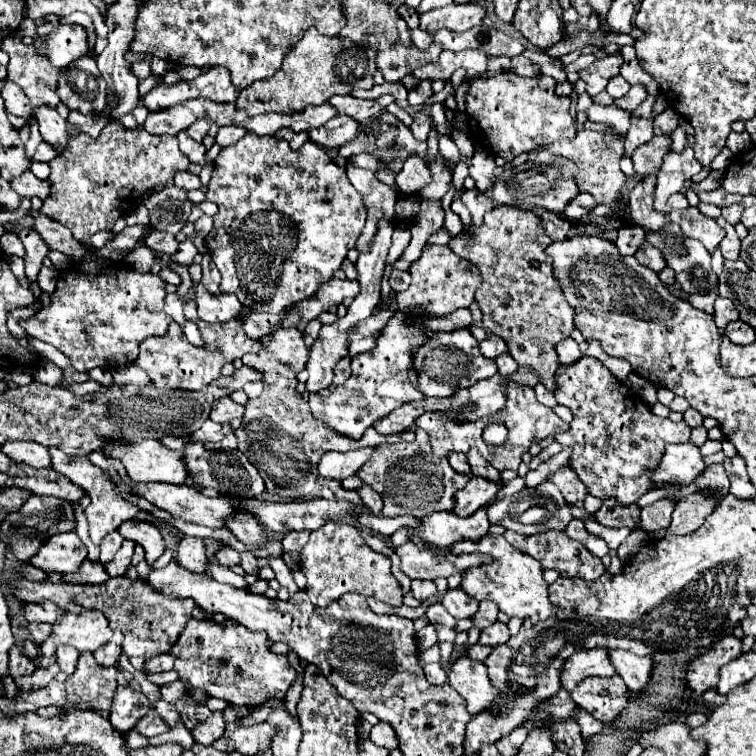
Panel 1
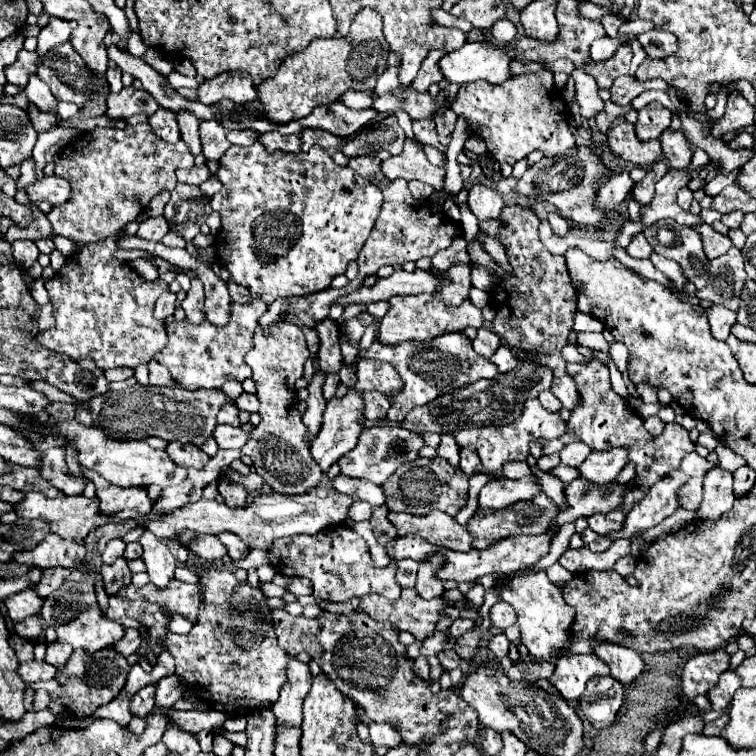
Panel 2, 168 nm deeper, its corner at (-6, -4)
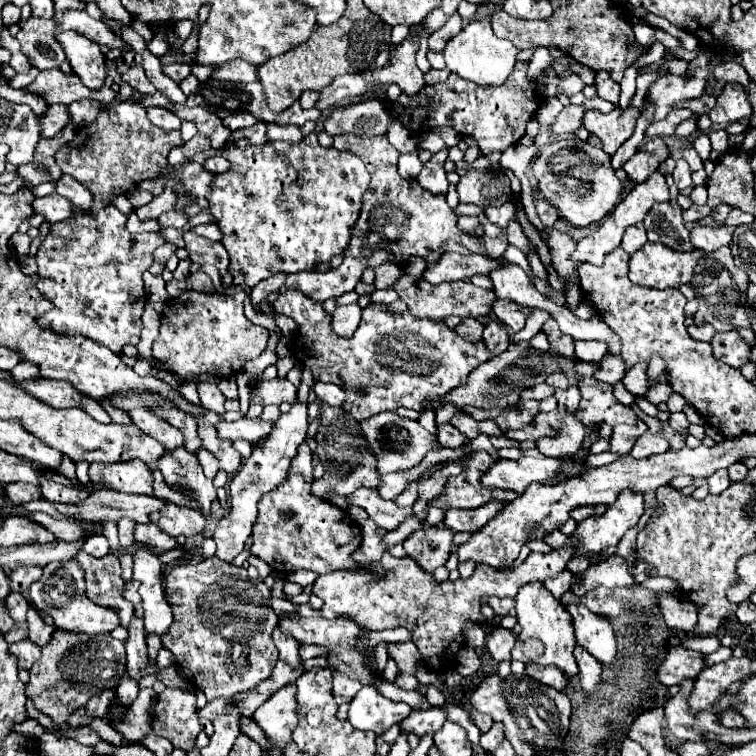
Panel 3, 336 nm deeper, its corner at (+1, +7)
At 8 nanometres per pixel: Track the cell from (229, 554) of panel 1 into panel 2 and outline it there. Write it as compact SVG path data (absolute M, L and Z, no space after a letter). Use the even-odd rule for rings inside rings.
M182 531L178 537L184 545L190 545L192 551L206 561L218 561L224 555L228 555L228 549L220 543L218 537L198 535L198 533L192 533L192 531Z

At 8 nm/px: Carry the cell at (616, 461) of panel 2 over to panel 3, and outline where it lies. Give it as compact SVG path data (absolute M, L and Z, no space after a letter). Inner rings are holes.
M637 422L637 426L629 426L629 424L619 424L615 426L613 434L611 434L611 452L617 454L629 454L633 444L637 442L639 436L643 436L647 432L647 426L643 422Z

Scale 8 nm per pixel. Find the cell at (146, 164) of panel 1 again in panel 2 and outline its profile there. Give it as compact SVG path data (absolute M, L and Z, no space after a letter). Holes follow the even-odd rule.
M148 123L128 125L124 129L100 127L88 131L62 149L56 161L56 175L68 179L72 195L68 203L52 207L46 215L54 233L72 239L74 243L96 243L116 235L128 221L134 221L148 207L150 199L162 189L172 191L176 187L176 169L194 167L194 157L188 147L178 143L166 143L158 139Z

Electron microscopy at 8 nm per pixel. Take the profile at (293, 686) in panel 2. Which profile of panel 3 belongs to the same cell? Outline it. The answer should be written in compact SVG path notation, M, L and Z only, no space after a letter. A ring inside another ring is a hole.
M275 626L273 630L273 642L279 650L279 658L289 662L293 668L297 668L301 664L301 656L299 656L299 642L287 634L287 632L281 632L279 626Z

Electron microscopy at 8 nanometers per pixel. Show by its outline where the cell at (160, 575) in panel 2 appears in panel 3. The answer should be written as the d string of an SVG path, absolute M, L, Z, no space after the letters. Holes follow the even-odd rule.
M137 550L133 554L133 580L137 580L143 600L143 622L147 634L163 636L173 622L171 606L163 596L161 586L161 562L149 550Z

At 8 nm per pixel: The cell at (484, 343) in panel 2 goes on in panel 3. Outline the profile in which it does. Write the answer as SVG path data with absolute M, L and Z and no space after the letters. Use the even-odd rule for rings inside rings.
M465 318L465 320L459 322L459 326L455 328L455 332L459 336L463 336L465 340L469 340L469 342L477 342L477 340L481 340L483 324L479 320L475 320L475 318Z

